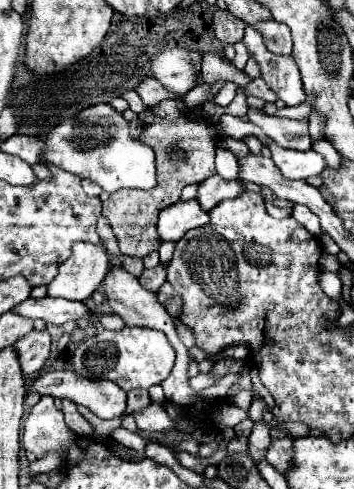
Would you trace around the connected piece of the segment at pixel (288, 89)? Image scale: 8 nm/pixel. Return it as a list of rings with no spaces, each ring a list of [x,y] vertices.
[[[247,25],[245,29],[243,43],[249,57],[257,61],[261,69],[261,79],[269,85],[269,89],[279,95],[279,99],[283,99],[287,105],[299,105],[305,101],[303,81],[292,55],[283,57],[269,53],[263,45],[261,33],[257,33],[251,25]]]

